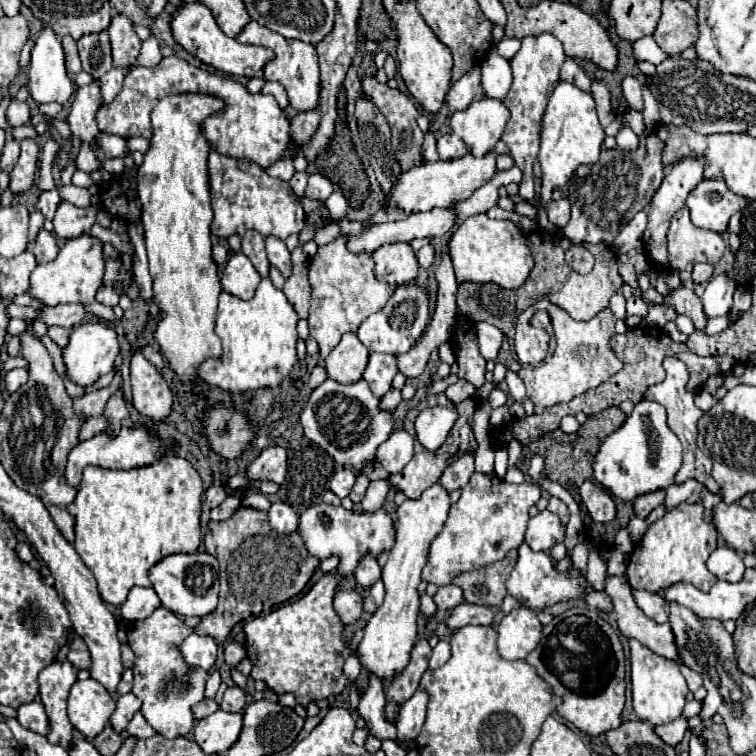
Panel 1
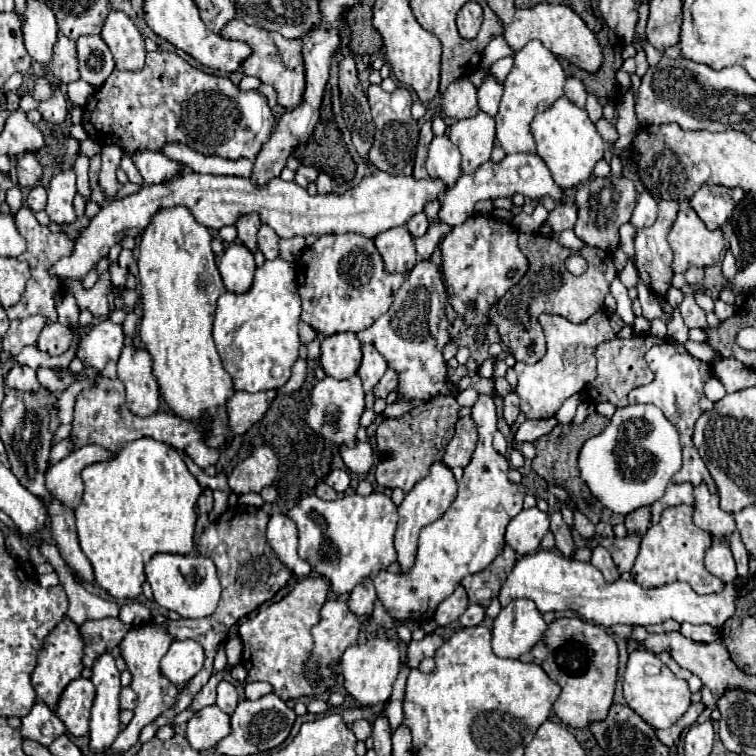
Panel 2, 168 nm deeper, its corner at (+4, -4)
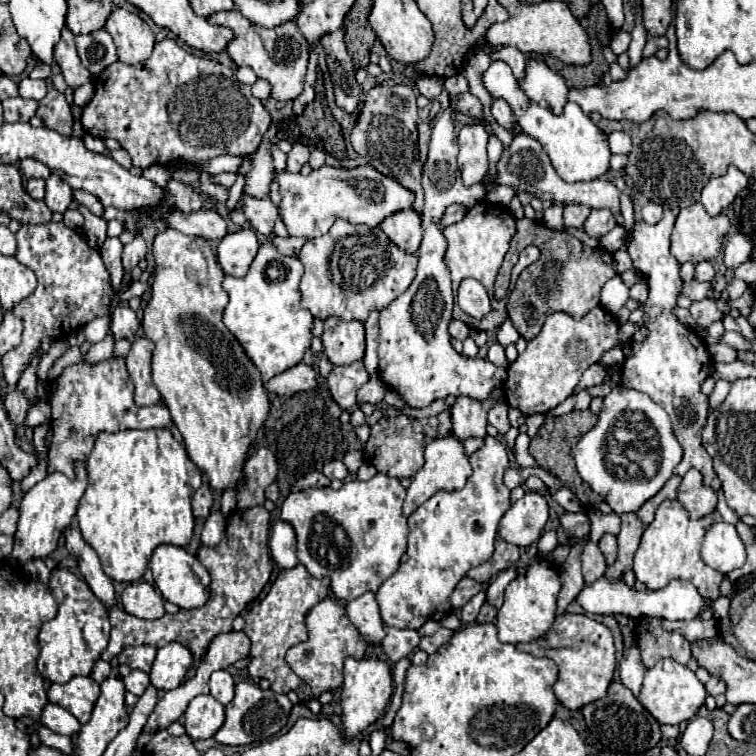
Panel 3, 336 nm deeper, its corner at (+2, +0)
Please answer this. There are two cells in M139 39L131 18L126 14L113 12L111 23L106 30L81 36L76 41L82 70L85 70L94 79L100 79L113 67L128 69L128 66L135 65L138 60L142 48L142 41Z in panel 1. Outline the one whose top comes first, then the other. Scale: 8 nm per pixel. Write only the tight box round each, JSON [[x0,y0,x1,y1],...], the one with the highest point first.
[[106,12,142,69],[76,30,113,79]]

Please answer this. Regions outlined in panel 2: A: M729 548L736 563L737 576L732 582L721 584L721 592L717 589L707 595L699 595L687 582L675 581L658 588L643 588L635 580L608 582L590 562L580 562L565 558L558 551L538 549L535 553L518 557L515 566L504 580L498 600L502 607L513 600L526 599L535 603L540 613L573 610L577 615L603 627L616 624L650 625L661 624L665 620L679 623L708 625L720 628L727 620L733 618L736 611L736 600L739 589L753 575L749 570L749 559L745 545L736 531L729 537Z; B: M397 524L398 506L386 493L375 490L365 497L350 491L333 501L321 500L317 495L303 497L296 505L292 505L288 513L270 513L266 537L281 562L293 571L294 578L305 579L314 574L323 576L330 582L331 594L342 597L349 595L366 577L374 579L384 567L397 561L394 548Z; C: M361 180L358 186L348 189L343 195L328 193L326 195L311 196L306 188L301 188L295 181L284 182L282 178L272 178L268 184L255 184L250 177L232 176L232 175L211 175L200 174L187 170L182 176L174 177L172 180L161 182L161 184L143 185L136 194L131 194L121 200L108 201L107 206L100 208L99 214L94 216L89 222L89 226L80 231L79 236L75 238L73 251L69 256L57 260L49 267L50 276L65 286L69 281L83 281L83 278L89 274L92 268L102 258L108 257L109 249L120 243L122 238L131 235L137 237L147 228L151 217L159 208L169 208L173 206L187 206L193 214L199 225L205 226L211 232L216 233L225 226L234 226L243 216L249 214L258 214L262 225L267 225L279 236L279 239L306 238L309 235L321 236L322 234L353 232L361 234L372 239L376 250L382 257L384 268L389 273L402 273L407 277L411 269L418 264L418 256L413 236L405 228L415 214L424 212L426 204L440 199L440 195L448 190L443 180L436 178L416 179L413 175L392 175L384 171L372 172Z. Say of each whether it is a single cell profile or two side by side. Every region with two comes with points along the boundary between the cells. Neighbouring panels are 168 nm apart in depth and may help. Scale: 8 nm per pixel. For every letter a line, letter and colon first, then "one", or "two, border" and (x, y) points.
A: one
B: two, border (288, 513), (288, 517), (297, 529), (297, 553), (312, 567), (315, 573)
C: two, border (403, 225), (381, 231), (372, 239)

